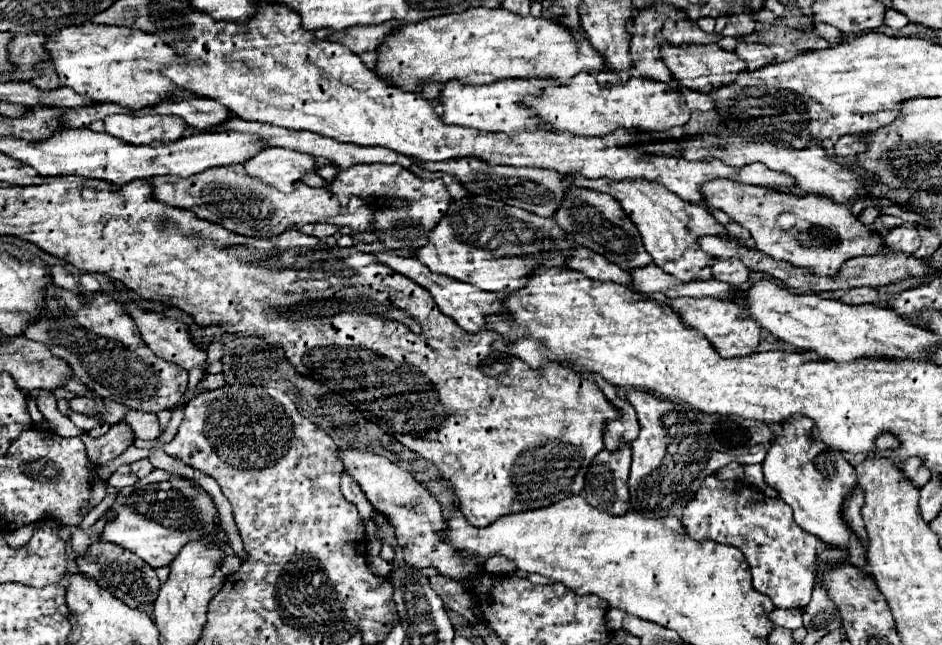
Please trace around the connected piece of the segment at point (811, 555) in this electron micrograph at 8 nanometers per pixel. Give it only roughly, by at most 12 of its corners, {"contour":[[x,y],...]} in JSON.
{"contour":[[712,474],[692,540],[740,548],[774,608],[804,608],[820,540],[780,498]]}

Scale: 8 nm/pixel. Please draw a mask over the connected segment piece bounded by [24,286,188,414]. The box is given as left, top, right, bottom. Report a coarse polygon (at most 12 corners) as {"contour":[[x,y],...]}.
{"contour":[[48,286],[24,336],[96,396],[168,410],[188,372],[110,294]]}

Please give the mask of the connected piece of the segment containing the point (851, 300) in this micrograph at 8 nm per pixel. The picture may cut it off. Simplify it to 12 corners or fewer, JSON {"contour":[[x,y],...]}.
{"contour":[[850,288],[840,296],[844,304],[876,304],[876,288]]}

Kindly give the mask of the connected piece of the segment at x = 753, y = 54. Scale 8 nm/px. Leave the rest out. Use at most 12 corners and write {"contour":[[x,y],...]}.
{"contour":[[740,42],[736,54],[748,70],[776,62],[764,44]]}

